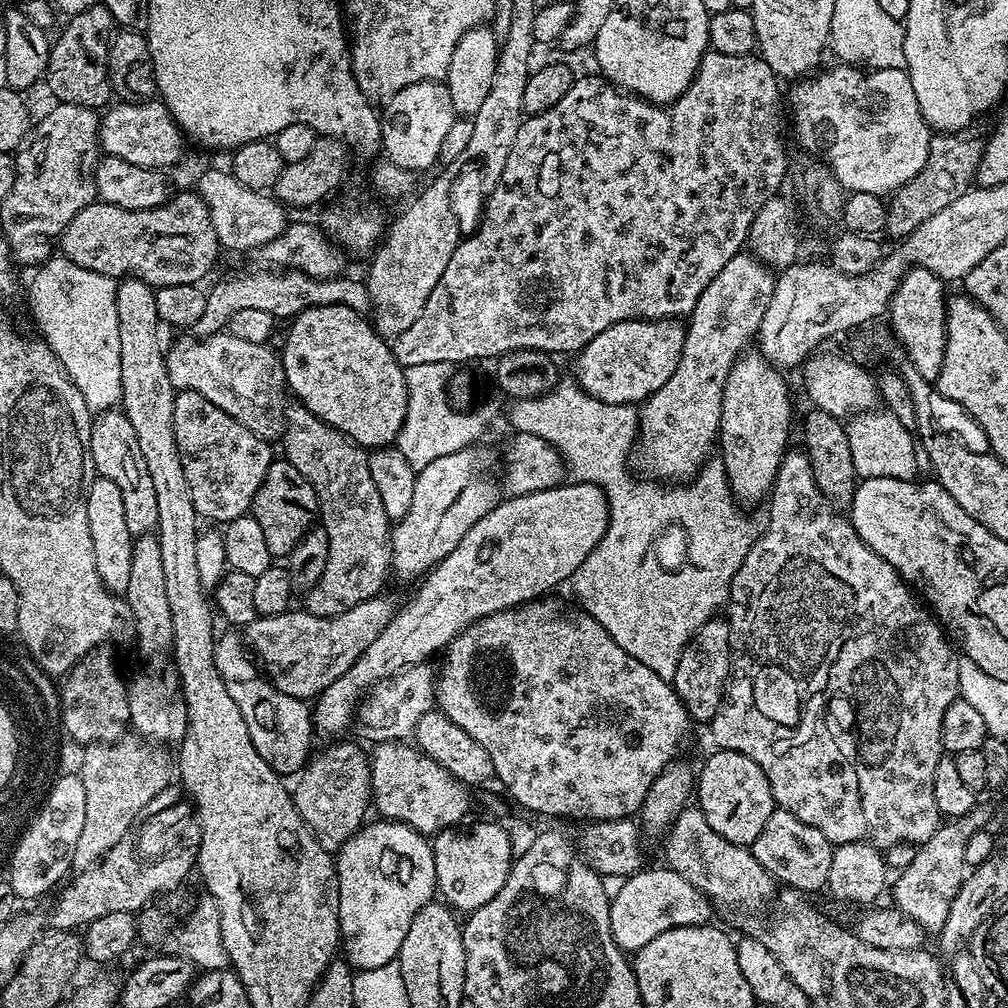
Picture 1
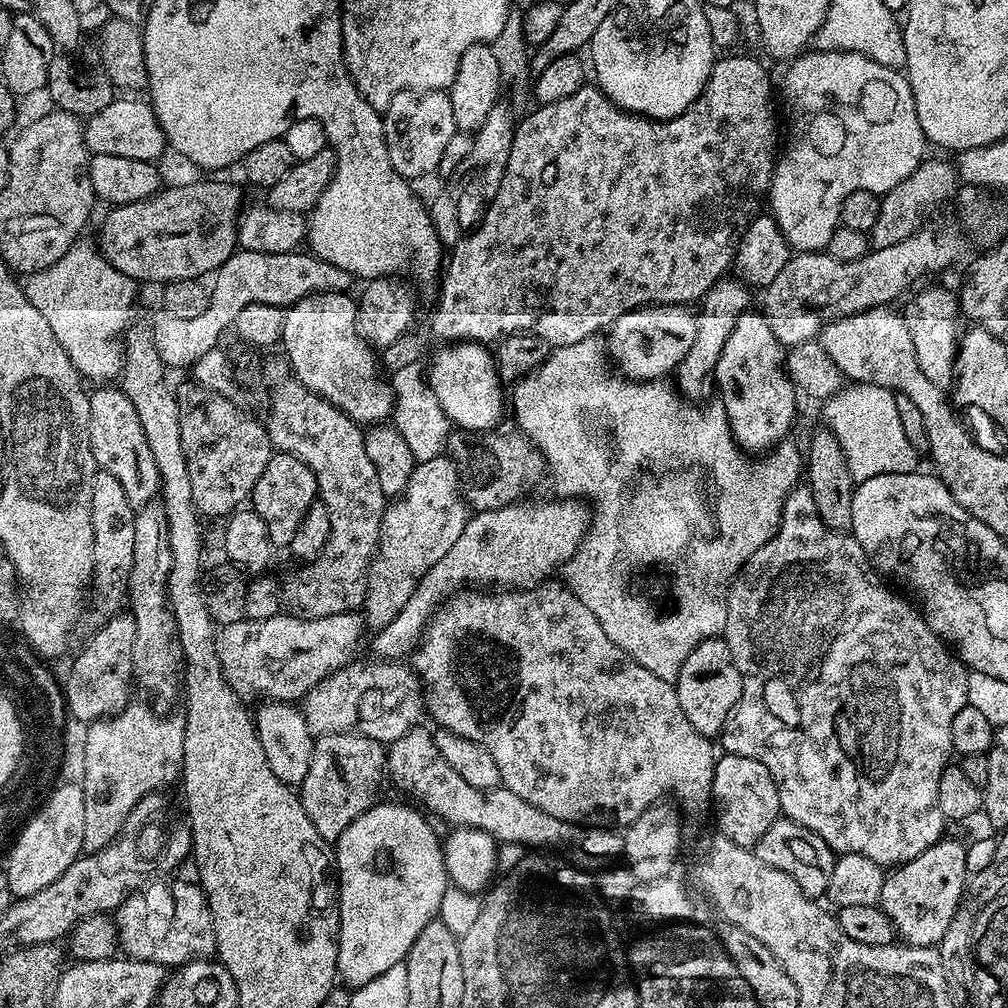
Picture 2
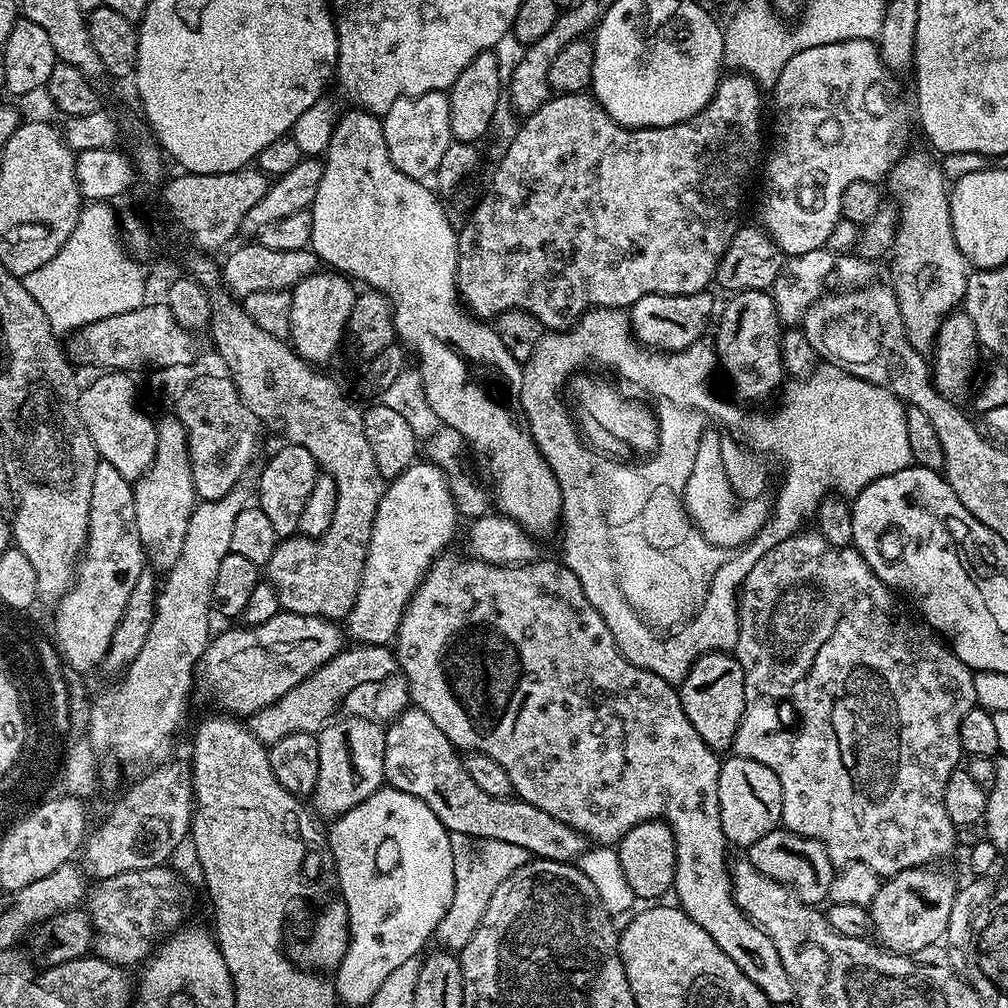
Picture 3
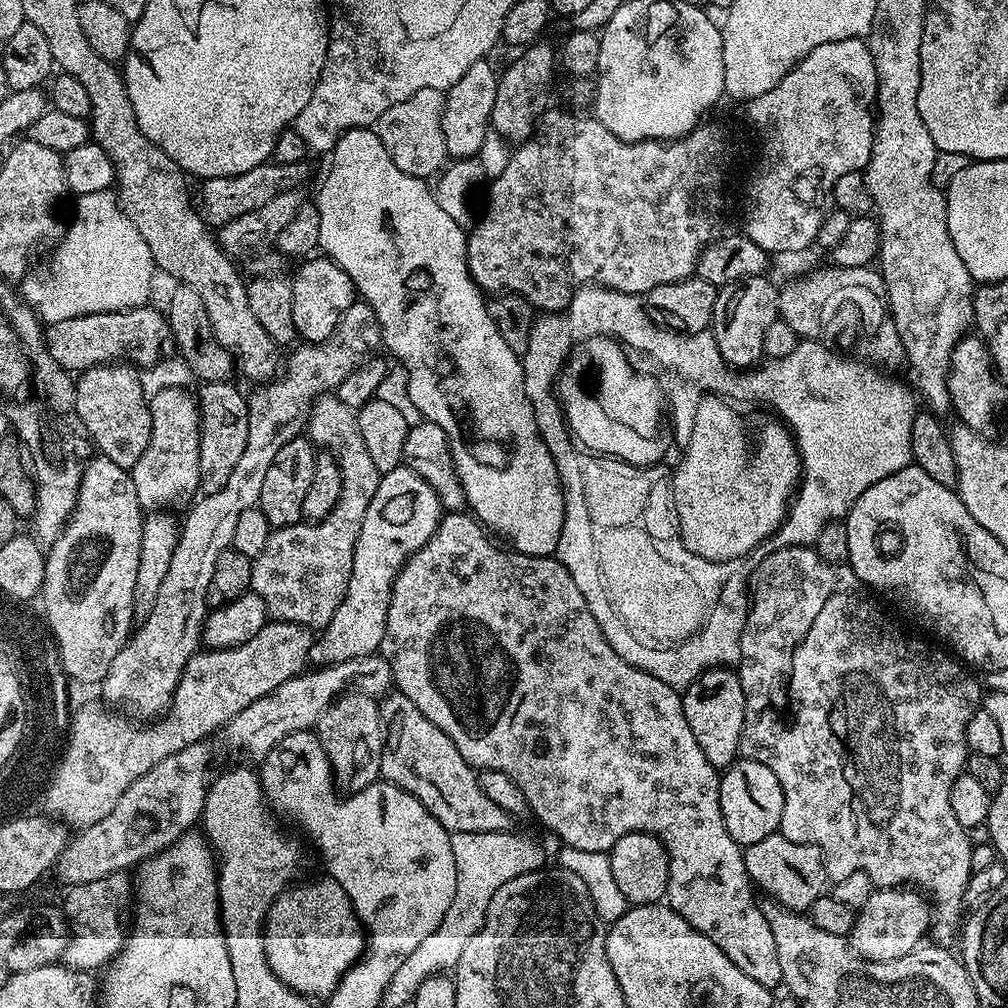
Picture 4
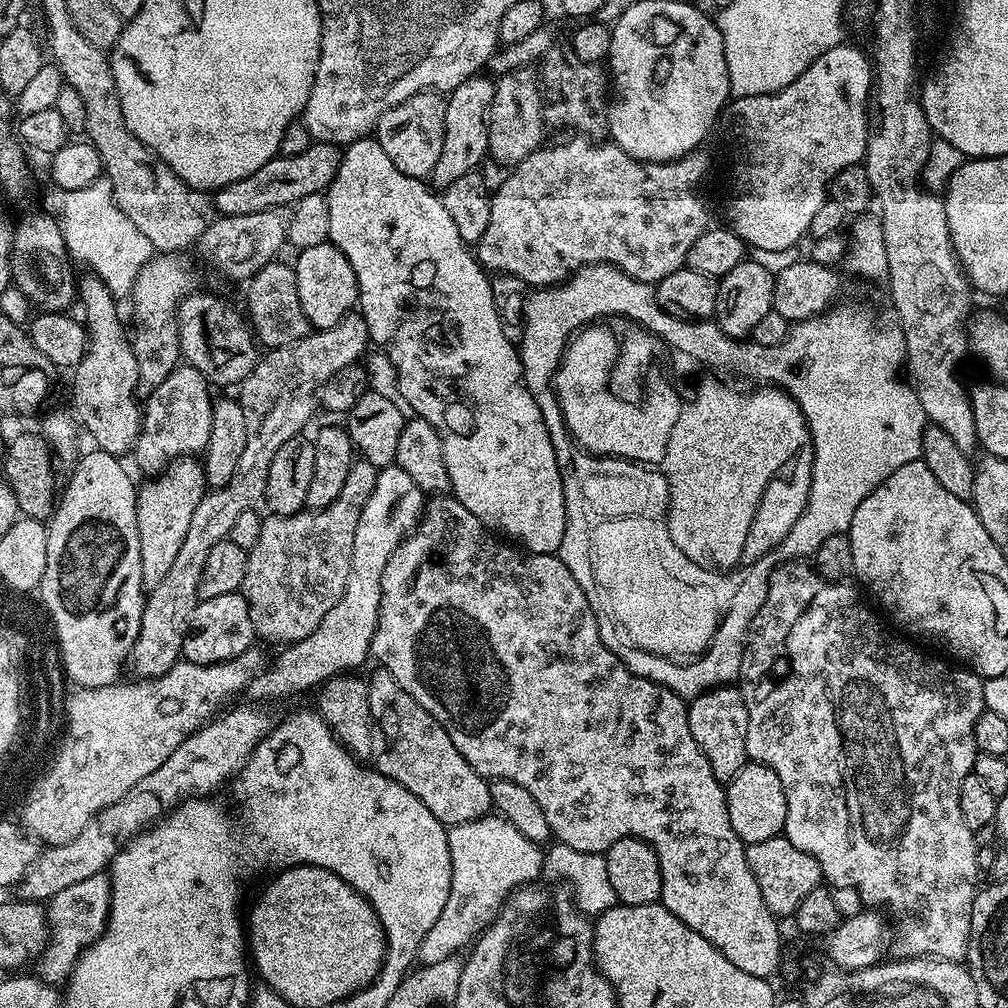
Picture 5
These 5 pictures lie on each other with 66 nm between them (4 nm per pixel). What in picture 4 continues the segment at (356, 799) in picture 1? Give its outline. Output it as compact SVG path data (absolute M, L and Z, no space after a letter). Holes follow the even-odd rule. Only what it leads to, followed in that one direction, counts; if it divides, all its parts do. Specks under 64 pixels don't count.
M346 692L343 696L337 696L322 714L314 731L320 738L320 745L326 750L335 787L341 793L360 792L381 779L384 721L380 718L377 697L361 692Z

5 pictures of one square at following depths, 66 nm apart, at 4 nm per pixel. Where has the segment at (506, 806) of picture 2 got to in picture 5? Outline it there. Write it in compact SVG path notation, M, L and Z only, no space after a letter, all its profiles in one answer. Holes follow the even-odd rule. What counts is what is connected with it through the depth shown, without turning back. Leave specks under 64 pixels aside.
M376 670L373 676L367 677L368 697L370 698L370 714L374 725L374 732L377 737L384 739L384 748L377 747L374 752L374 767L376 771L381 772L386 778L406 786L414 798L418 798L438 818L440 823L445 826L461 824L462 822L474 822L478 818L489 815L493 811L489 781L472 769L470 762L458 754L458 746L450 742L450 734L431 716L398 682L394 677L383 670Z

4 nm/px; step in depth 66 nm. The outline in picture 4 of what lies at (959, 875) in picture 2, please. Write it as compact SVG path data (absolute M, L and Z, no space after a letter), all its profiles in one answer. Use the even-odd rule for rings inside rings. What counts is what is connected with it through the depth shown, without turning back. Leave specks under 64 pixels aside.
M908 886L876 888L854 916L850 943L856 953L870 962L890 962L921 947L928 927L933 927L934 909L919 891Z

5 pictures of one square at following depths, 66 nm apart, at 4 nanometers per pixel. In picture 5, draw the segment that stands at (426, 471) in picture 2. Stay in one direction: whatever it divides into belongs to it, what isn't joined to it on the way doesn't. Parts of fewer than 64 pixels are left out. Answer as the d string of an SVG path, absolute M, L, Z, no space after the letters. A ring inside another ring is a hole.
M398 467L382 468L377 471L376 481L374 482L374 490L370 494L370 498L366 498L366 506L362 506L362 518L358 518L358 527L354 530L354 550L350 550L350 574L346 578L346 590L342 590L342 598L338 598L338 602L334 602L334 606L330 610L330 614L326 614L326 618L322 618L322 622L318 622L316 629L312 631L306 638L295 640L290 645L283 649L284 652L276 661L269 663L260 675L252 679L252 683L248 685L246 692L253 701L264 702L260 700L274 700L278 696L286 696L288 694L296 694L304 692L310 688L317 689L323 686L327 680L332 680L336 676L343 676L356 670L356 667L363 662L364 659L369 659L372 650L372 639L374 638L374 630L378 622L378 610L380 609L380 599L382 598L382 578L386 570L386 564L390 562L390 558L394 554L394 550L398 550L398 546L405 540L407 536L415 529L416 525L420 523L420 517L424 515L424 506L426 503L426 493L423 488L419 488L414 482L414 478L410 478L410 474L406 474L406 470Z

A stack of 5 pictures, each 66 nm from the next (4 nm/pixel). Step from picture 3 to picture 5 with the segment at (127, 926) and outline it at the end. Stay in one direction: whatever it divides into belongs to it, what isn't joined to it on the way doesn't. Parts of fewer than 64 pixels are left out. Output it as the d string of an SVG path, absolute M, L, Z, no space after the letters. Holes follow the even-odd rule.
M99 872L94 874L94 878L86 878L75 886L66 886L66 890L58 890L58 894L54 894L54 898L47 901L48 944L38 958L40 979L53 986L63 985L67 981L76 959L99 936L104 935L111 897L112 881L104 872Z

